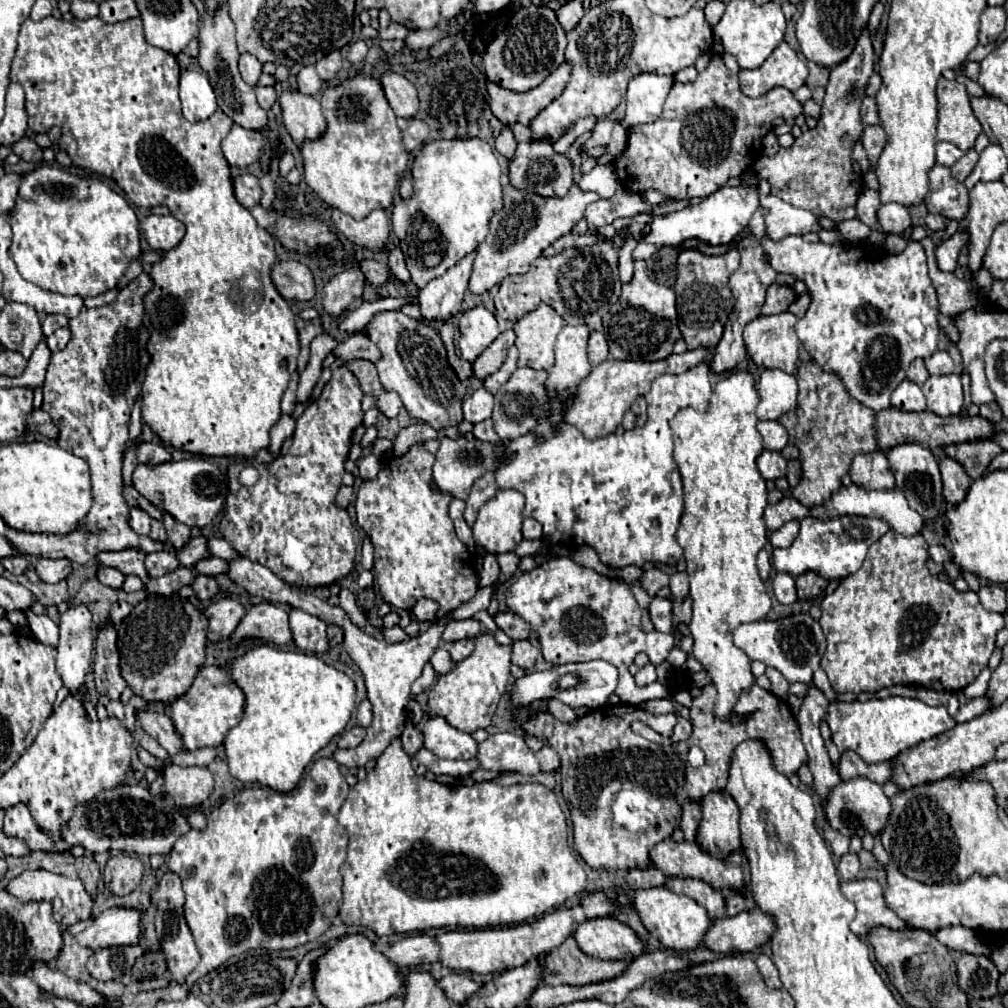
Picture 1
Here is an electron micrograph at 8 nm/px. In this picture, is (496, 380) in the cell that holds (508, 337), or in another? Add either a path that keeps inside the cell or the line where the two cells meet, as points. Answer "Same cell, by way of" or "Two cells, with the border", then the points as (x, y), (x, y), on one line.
Two cells, with the border (483, 380), (500, 369), (504, 364), (510, 347), (515, 346)

